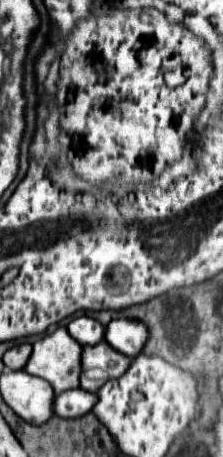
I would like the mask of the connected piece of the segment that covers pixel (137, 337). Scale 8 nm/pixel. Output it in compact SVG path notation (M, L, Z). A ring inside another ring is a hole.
M115 319L107 325L105 341L127 357L137 357L149 339L147 325L135 319Z

